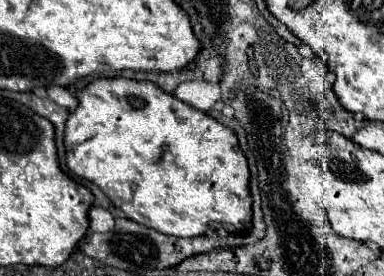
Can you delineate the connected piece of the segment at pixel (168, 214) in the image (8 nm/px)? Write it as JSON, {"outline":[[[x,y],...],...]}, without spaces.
{"outline":[[[95,78],[93,82],[89,82],[85,88],[81,88],[77,94],[77,108],[69,112],[67,120],[65,120],[65,136],[63,136],[63,144],[65,144],[65,162],[69,172],[79,178],[79,180],[87,180],[97,184],[105,196],[113,202],[113,206],[117,210],[121,210],[127,218],[131,218],[137,224],[143,224],[151,230],[157,230],[161,234],[171,234],[171,236],[181,236],[181,238],[191,238],[191,236],[201,236],[209,230],[227,230],[231,234],[241,234],[245,230],[251,228],[251,194],[249,194],[249,168],[247,168],[247,158],[243,154],[243,150],[239,148],[237,136],[233,130],[229,130],[227,126],[223,126],[221,122],[213,120],[211,116],[207,116],[201,110],[195,110],[191,106],[187,106],[185,102],[177,100],[173,94],[167,94],[163,90],[159,90],[155,84],[145,82],[145,80],[127,80],[127,78]]]}

